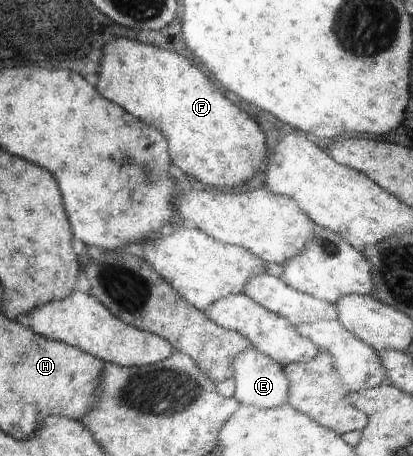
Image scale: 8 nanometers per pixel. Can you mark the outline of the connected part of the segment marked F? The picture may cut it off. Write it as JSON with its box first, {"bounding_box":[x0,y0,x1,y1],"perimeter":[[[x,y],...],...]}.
{"bounding_box":[96,39,264,187],"perimeter":[[[114,39],[102,47],[102,63],[96,89],[108,101],[118,103],[122,109],[138,117],[144,125],[156,127],[168,141],[168,153],[174,165],[178,165],[190,177],[216,187],[236,187],[250,181],[264,161],[264,133],[260,127],[234,103],[224,99],[222,91],[186,57],[170,51],[156,49],[132,39]]]}

